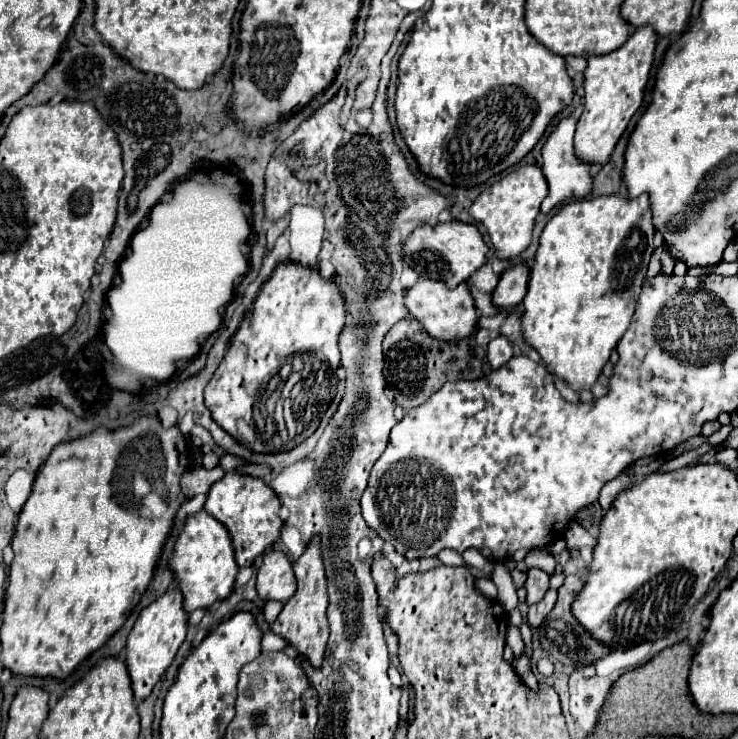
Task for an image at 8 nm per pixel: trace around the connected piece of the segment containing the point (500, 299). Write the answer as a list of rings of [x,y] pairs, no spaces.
[[[525,265],[509,267],[501,275],[501,281],[493,291],[493,305],[503,311],[515,309],[527,293],[527,281],[529,281],[529,269]]]

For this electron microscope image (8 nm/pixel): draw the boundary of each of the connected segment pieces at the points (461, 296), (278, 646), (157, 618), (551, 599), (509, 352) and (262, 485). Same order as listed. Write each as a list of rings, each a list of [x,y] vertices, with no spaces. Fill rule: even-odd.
[[[421,277],[413,287],[407,289],[405,307],[417,321],[421,321],[421,325],[431,337],[441,337],[445,341],[461,341],[461,337],[469,337],[477,329],[479,315],[473,305],[473,297],[469,293],[467,283],[461,283],[455,289],[449,289],[445,281],[433,281],[433,279]]]
[[[265,633],[263,641],[261,641],[261,651],[281,651],[285,649],[285,641],[281,637],[277,637],[275,633]]]
[[[177,587],[161,595],[157,601],[153,601],[139,613],[125,647],[125,665],[131,677],[131,687],[137,703],[145,701],[151,695],[153,687],[159,683],[159,679],[171,665],[177,649],[185,641],[185,635],[187,635],[187,613],[183,609],[183,595]]]
[[[549,589],[539,603],[535,603],[533,607],[529,607],[529,611],[527,611],[527,621],[529,621],[529,625],[531,625],[531,627],[537,627],[537,625],[547,617],[547,613],[553,609],[555,601],[557,601],[557,591],[555,591],[555,589]]]
[[[497,337],[497,339],[493,339],[489,343],[489,347],[487,347],[487,363],[489,363],[489,367],[493,371],[503,367],[511,357],[513,357],[513,347],[505,337]]]
[[[225,473],[225,477],[211,487],[205,503],[205,511],[211,513],[229,531],[235,549],[235,561],[239,567],[251,565],[269,545],[279,539],[279,531],[283,527],[283,521],[277,515],[279,507],[279,497],[273,493],[273,489],[269,489],[265,481],[237,473]]]

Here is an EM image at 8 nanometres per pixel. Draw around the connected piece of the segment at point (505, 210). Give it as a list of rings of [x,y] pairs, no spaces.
[[[525,165],[511,171],[491,187],[483,189],[481,195],[469,207],[469,215],[487,229],[491,245],[497,251],[497,257],[513,259],[529,247],[533,223],[543,199],[545,199],[545,177],[541,177],[541,169],[537,165]]]

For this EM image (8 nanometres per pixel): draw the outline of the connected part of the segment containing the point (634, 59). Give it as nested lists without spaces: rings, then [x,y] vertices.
[[[635,29],[633,35],[619,49],[607,55],[595,55],[587,59],[585,81],[583,81],[583,113],[575,131],[575,155],[587,165],[605,165],[625,131],[629,119],[639,109],[643,101],[643,91],[649,79],[653,51],[655,51],[653,33],[649,29]]]

